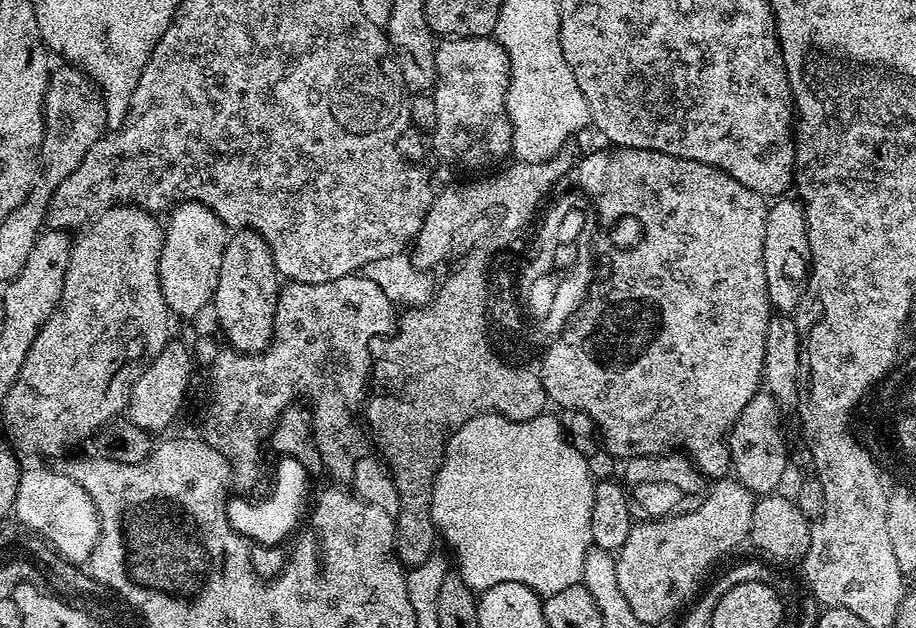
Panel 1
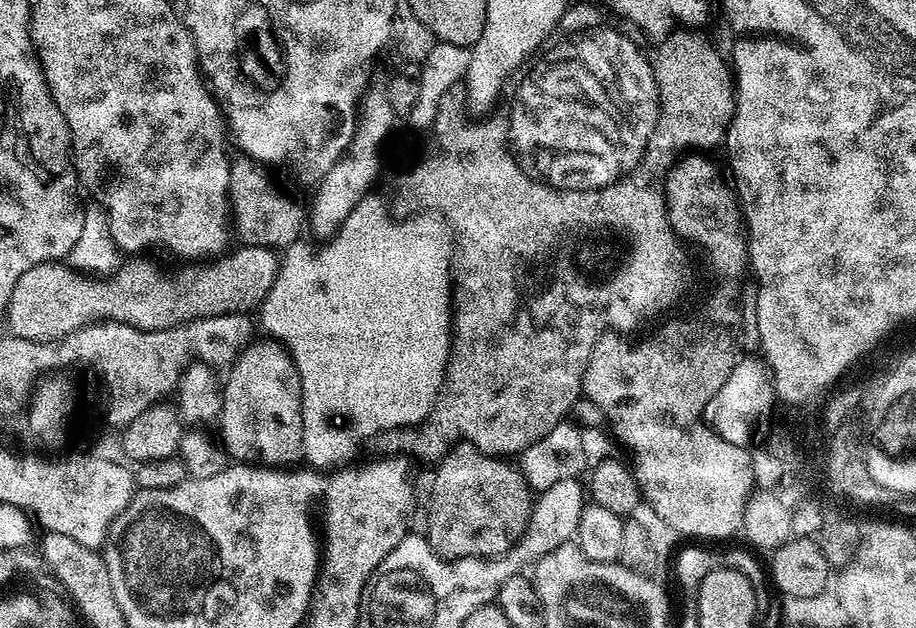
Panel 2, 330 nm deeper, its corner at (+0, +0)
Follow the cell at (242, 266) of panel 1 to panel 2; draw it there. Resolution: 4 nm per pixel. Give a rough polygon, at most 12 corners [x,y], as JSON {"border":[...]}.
{"border":[[253,339],[223,381],[233,461],[301,463],[302,382],[279,340]]}

